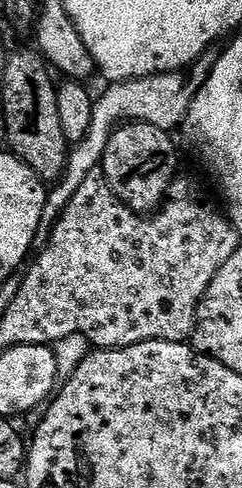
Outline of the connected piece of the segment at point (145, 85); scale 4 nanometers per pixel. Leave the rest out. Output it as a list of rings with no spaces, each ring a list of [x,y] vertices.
[[[216,46],[208,47],[203,54],[187,68],[189,75],[184,79],[181,71],[165,71],[162,75],[148,75],[142,79],[124,79],[122,83],[110,82],[109,88],[100,96],[96,96],[91,117],[91,129],[87,129],[87,137],[79,141],[69,153],[69,164],[59,182],[48,192],[45,201],[45,212],[42,224],[52,225],[61,216],[65,206],[75,197],[75,189],[87,181],[87,173],[98,170],[102,166],[109,138],[114,130],[126,123],[146,123],[159,129],[172,132],[185,122],[185,115],[191,109],[191,101],[203,89],[211,69],[217,64],[219,51]]]

